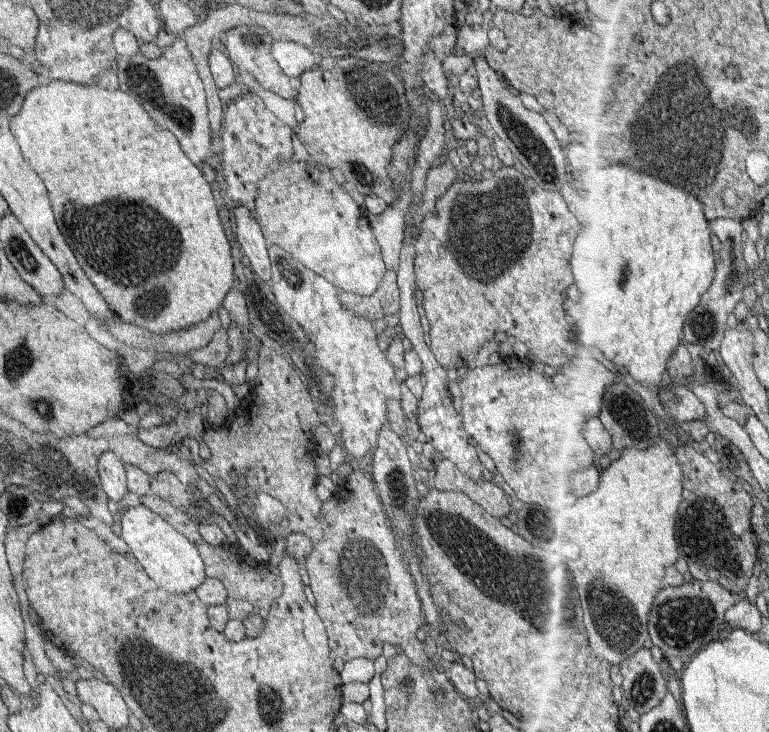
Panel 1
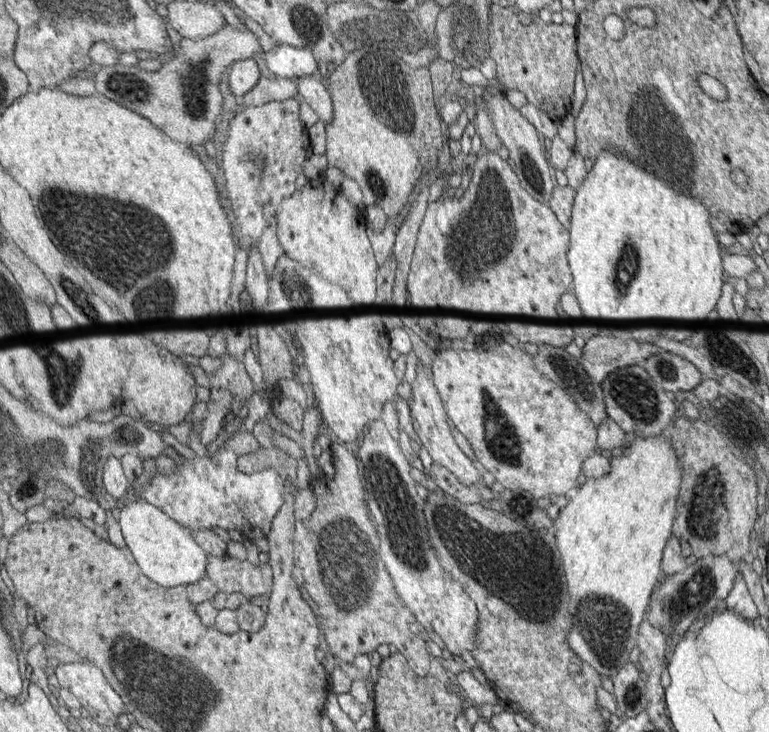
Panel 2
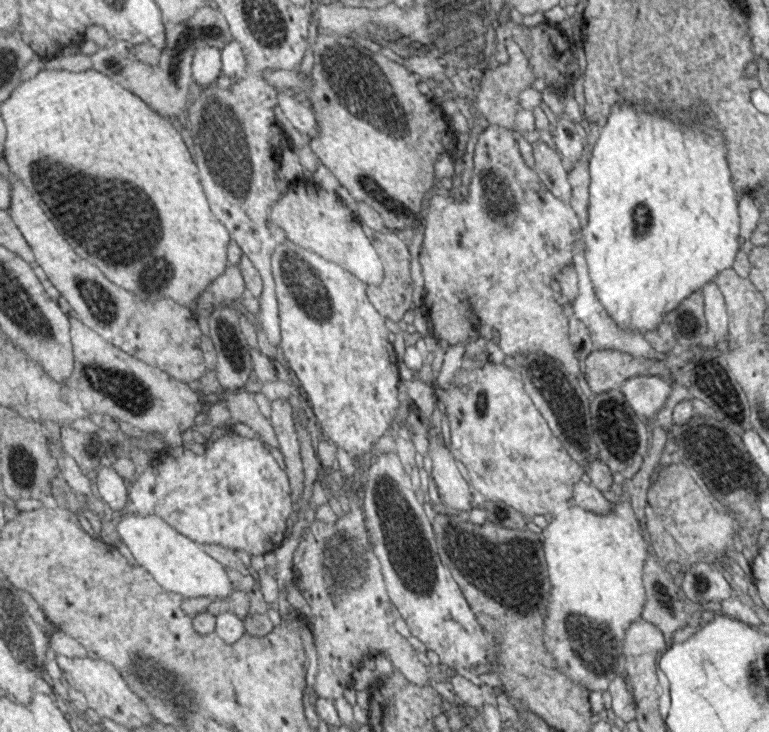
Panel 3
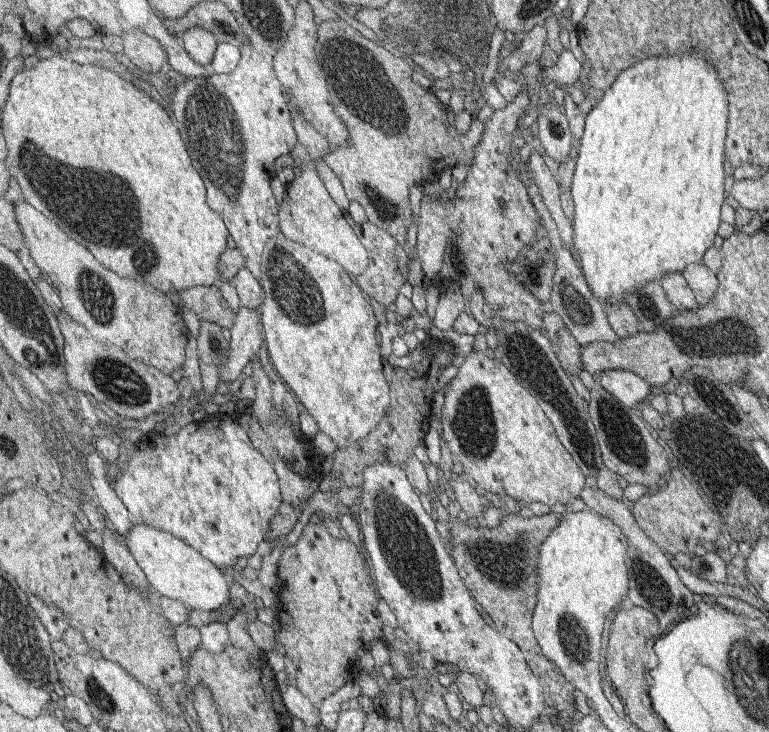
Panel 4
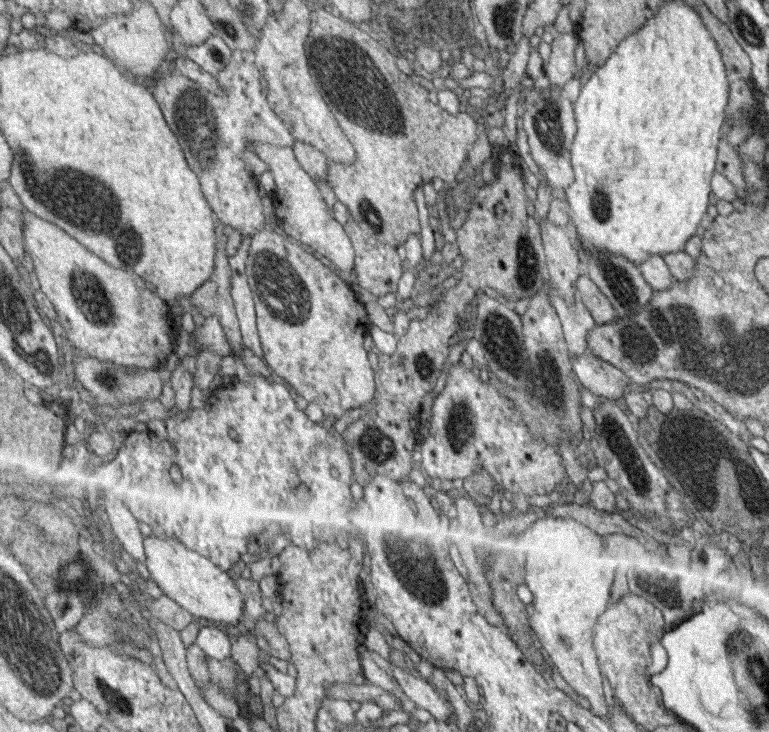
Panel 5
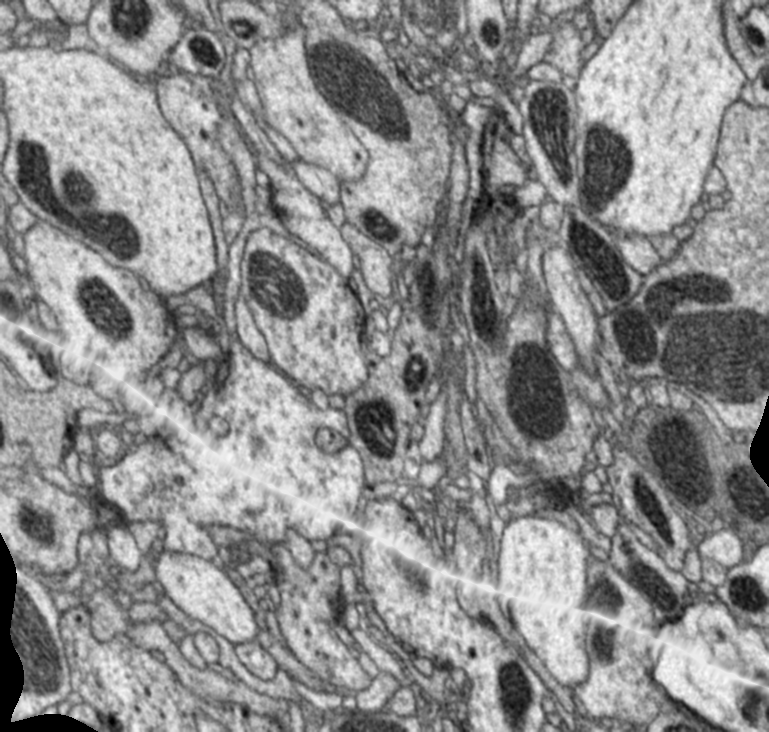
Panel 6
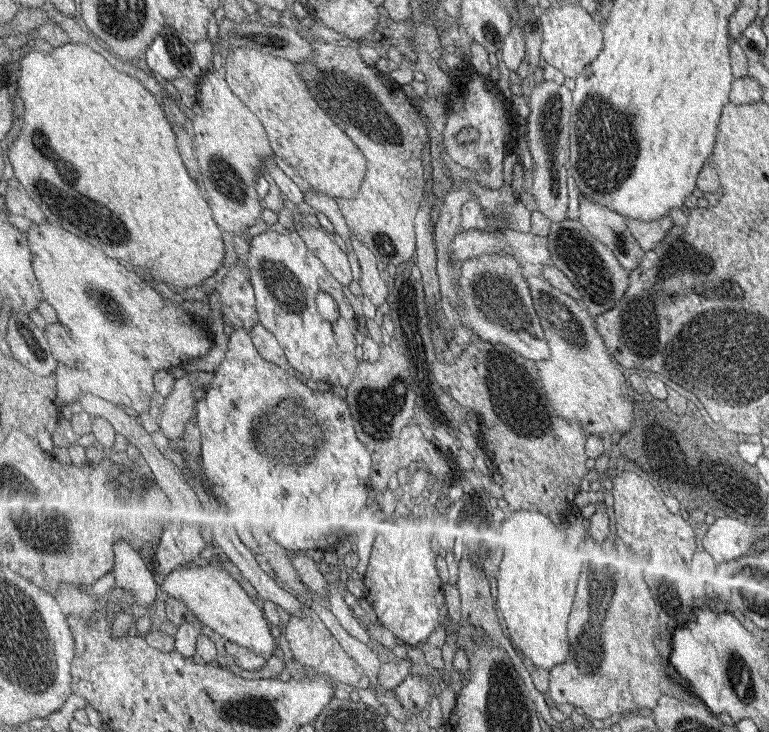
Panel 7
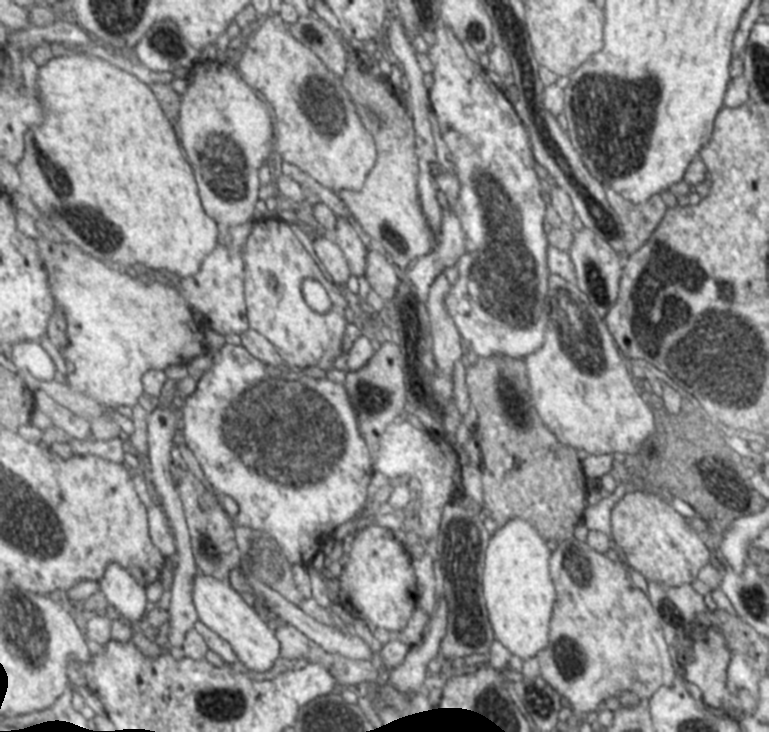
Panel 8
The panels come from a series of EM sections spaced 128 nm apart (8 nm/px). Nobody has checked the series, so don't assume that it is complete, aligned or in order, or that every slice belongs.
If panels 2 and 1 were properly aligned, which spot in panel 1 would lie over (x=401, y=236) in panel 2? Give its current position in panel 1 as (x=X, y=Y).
(x=401, y=227)

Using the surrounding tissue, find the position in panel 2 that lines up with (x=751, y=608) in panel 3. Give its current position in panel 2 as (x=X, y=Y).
(x=751, y=591)

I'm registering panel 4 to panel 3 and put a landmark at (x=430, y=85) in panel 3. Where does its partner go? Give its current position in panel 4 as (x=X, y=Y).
(x=432, y=86)

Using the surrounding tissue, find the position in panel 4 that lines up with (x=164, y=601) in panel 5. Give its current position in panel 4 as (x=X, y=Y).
(x=157, y=599)

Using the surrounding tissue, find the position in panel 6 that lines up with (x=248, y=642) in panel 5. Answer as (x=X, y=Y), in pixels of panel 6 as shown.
(x=245, y=642)

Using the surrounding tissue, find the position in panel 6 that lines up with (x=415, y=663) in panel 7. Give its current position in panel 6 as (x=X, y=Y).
(x=412, y=664)

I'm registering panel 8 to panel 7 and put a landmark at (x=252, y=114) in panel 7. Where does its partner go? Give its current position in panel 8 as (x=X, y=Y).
(x=267, y=107)

